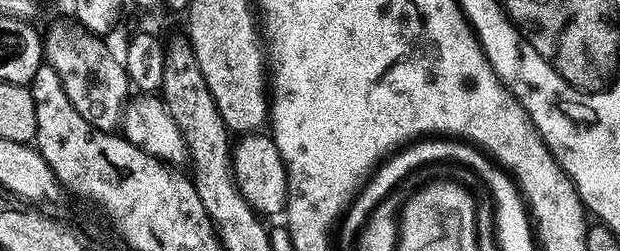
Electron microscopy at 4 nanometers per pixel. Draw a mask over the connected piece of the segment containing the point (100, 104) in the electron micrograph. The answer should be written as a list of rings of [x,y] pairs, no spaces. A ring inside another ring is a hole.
[[[77,20],[54,22],[44,34],[44,58],[60,76],[64,92],[76,112],[101,130],[117,131],[122,107],[128,101],[132,87],[126,77],[125,65],[105,46],[103,39],[86,30]]]

